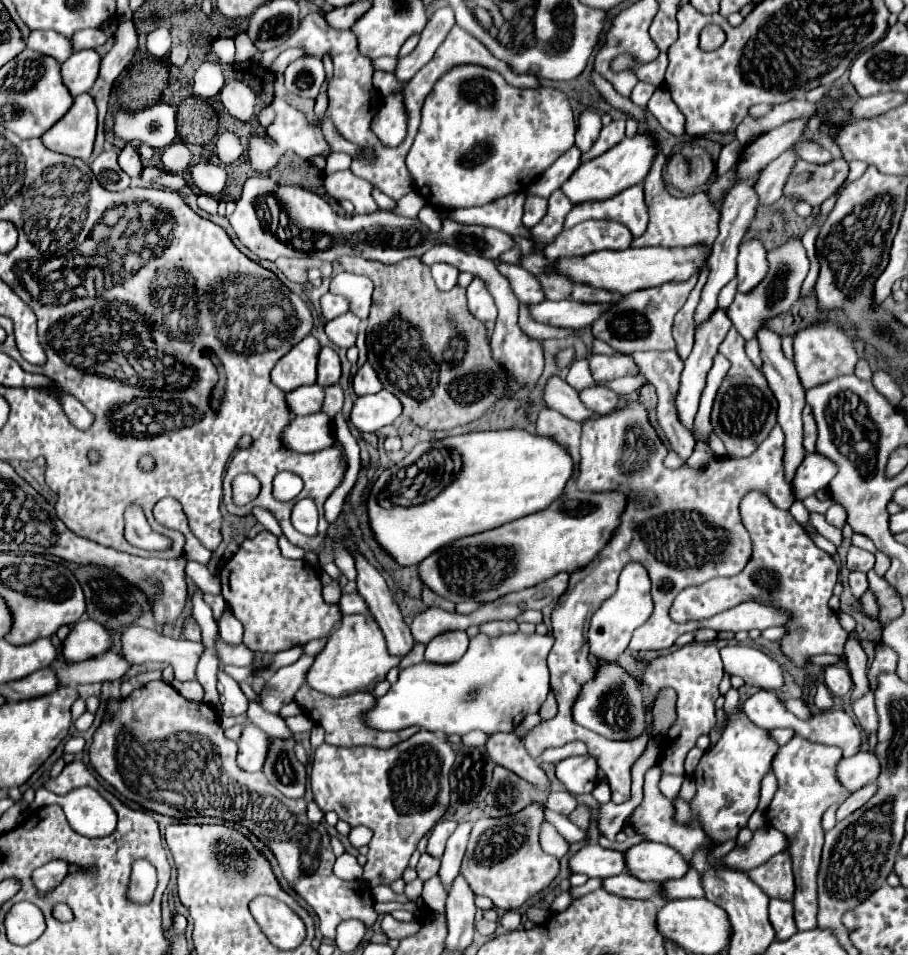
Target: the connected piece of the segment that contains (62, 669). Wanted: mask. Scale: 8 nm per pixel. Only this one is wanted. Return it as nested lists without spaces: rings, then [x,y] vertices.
[[[105,652],[91,660],[79,664],[63,664],[55,662],[53,668],[61,674],[61,684],[89,684],[89,682],[115,682],[123,680],[131,670],[131,662],[125,660],[121,654]]]

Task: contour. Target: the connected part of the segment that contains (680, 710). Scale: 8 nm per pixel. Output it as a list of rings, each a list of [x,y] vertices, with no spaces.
[[[687,644],[683,648],[673,650],[669,656],[655,658],[647,664],[647,670],[641,678],[641,690],[645,690],[647,706],[661,688],[671,686],[677,692],[677,719],[667,736],[671,744],[665,744],[665,754],[661,760],[663,772],[683,776],[685,774],[683,762],[687,752],[695,746],[699,736],[709,734],[709,730],[716,725],[716,708],[713,704],[719,698],[721,680],[723,680],[723,662],[721,662],[719,649],[714,644]]]

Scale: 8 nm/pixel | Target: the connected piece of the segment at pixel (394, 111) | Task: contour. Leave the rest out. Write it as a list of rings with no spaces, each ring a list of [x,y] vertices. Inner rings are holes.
[[[403,94],[387,96],[371,126],[373,132],[381,136],[385,146],[399,146],[407,136],[407,108]]]

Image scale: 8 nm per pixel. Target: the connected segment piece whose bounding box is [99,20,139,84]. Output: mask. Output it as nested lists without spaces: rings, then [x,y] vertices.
[[[123,20],[115,30],[115,46],[101,62],[99,78],[105,78],[109,84],[129,66],[133,56],[137,54],[137,28],[133,20]]]

